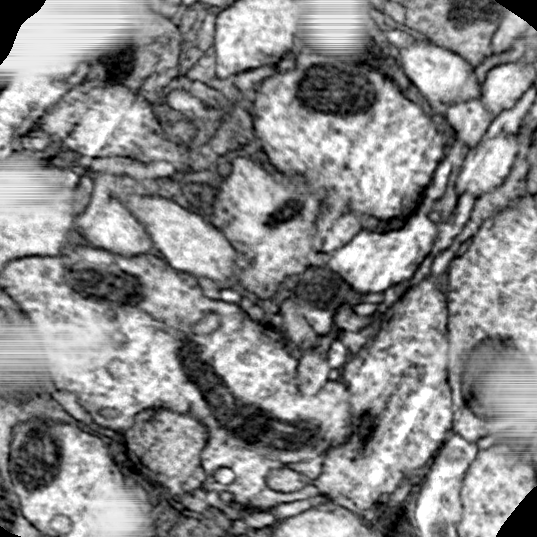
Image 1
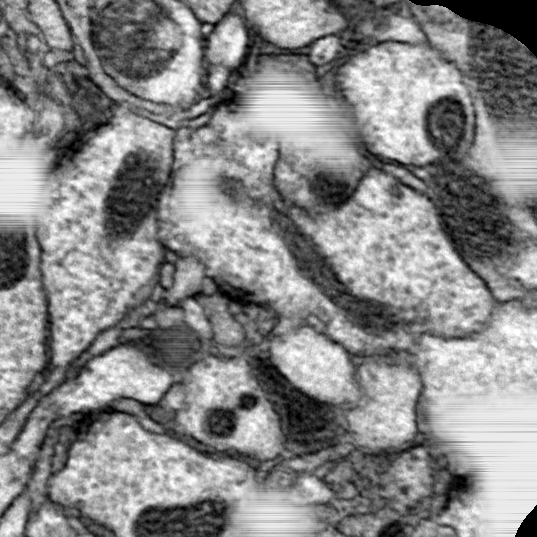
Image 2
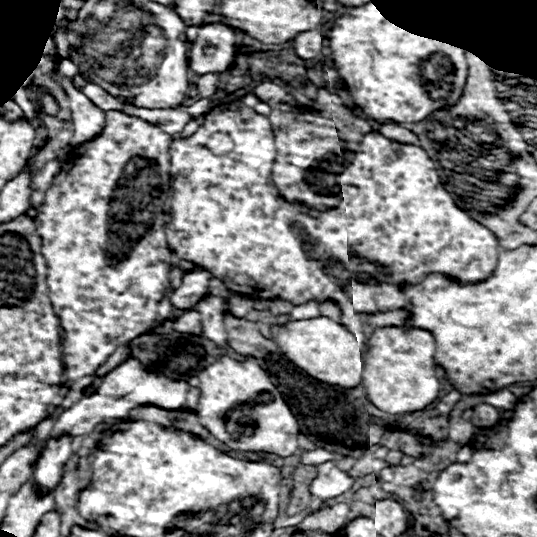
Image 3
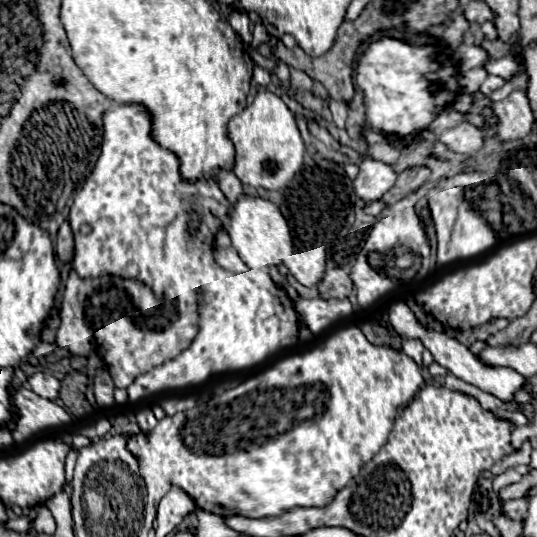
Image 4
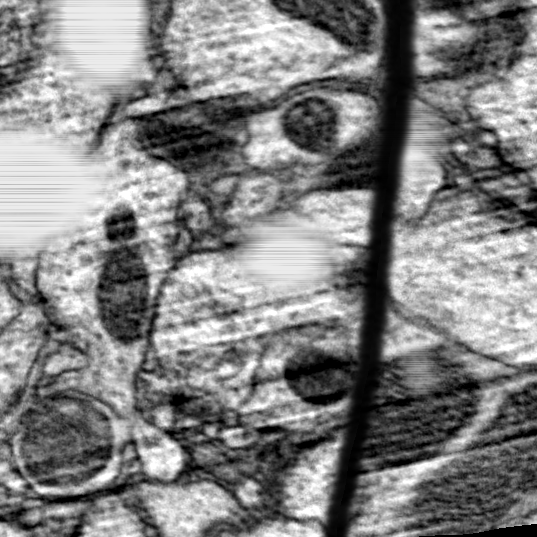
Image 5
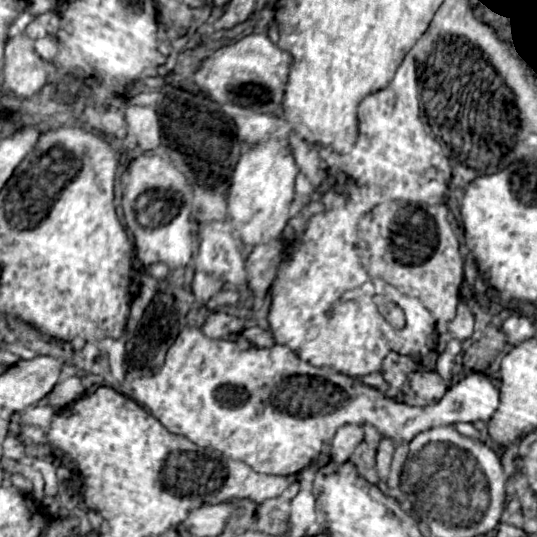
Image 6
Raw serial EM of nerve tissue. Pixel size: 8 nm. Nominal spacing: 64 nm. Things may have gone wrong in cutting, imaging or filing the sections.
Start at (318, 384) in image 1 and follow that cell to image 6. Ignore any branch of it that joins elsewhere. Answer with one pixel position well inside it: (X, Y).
(218, 325)

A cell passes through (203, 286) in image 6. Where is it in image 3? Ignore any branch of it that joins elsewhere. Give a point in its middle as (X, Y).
(188, 322)

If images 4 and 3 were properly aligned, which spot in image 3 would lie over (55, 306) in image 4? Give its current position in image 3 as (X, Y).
(355, 108)

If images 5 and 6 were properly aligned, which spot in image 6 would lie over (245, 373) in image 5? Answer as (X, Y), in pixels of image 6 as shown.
(403, 302)

